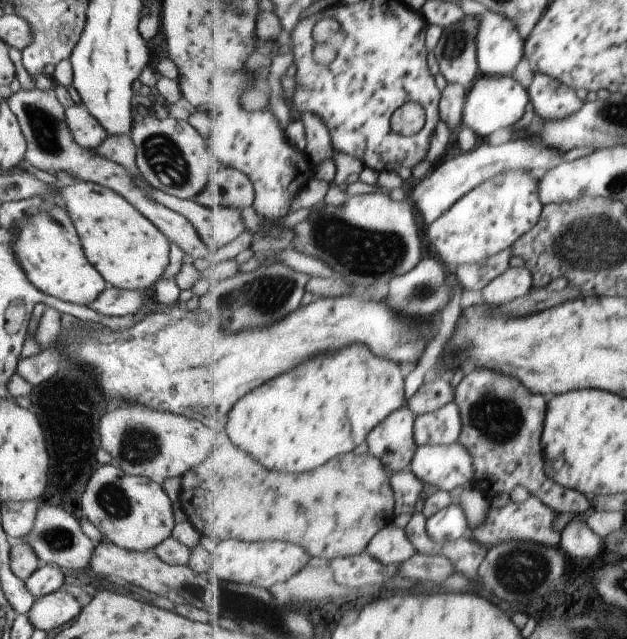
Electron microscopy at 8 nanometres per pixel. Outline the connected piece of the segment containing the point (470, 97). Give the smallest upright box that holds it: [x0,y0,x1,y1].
[463,76,530,140]

